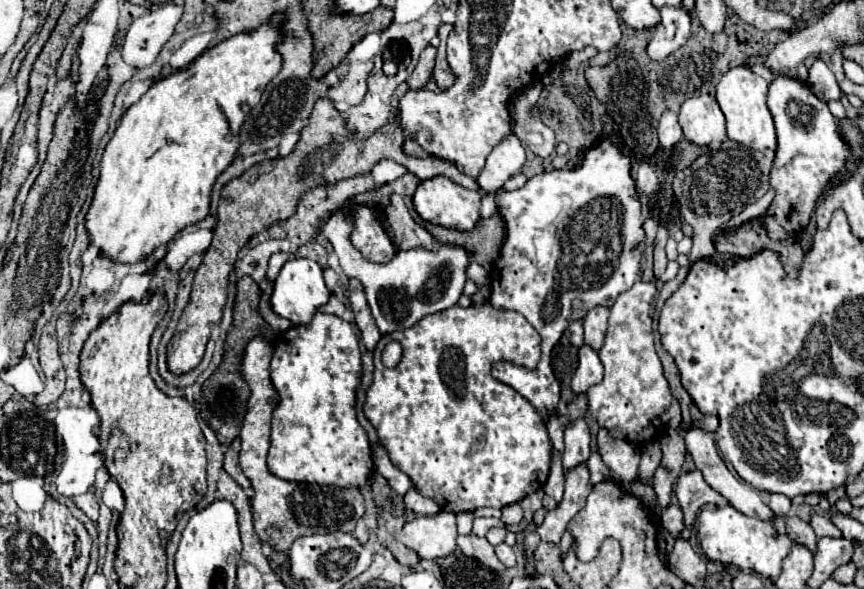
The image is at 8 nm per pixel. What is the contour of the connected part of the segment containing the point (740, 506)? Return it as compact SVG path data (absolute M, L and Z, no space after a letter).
M690 428L690 430L684 432L684 440L686 440L686 448L688 448L688 452L690 452L690 456L692 456L694 464L696 464L696 468L702 472L704 480L706 480L720 496L724 496L730 506L734 506L736 510L740 510L740 512L746 514L746 516L754 516L754 518L762 518L762 520L772 520L774 512L760 500L758 490L752 488L750 484L746 484L744 480L736 478L736 476L726 468L724 460L718 456L718 450L716 450L716 444L714 444L712 434L708 434L708 432L700 430L700 428Z

